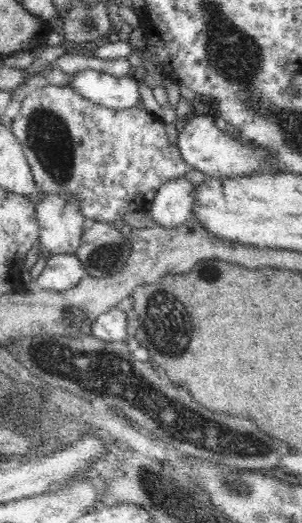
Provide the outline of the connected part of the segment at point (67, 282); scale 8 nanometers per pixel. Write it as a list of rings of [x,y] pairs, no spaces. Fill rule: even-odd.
[[[75,253],[51,255],[46,259],[35,289],[63,292],[76,287],[85,275],[86,269]]]

